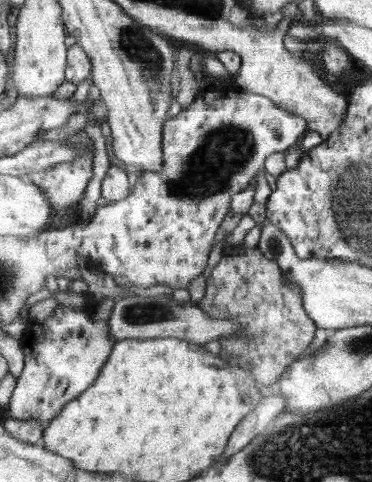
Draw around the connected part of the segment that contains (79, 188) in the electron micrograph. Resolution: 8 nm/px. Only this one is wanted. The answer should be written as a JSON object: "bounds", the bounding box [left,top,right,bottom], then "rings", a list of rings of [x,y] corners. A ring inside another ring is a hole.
{"bounds":[29,153,93,223],"rings":[[[93,153],[50,168],[45,174],[29,176],[38,188],[41,188],[49,198],[53,209],[53,223],[57,223],[63,209],[69,209],[73,203],[79,203],[85,197],[87,185],[93,179]]]}

